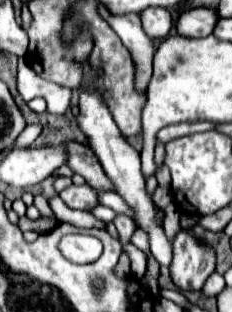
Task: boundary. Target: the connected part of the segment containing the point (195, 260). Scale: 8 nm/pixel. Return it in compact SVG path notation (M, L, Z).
M181 230L173 242L173 262L169 272L177 290L197 292L215 272L215 252L201 244L191 232Z

